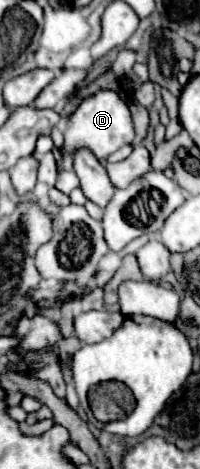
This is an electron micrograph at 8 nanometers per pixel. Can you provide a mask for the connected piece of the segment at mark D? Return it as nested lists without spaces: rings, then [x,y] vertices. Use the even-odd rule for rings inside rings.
[[[102,90],[86,98],[74,112],[72,126],[64,134],[64,150],[72,154],[78,148],[90,148],[96,154],[96,158],[106,158],[112,152],[116,152],[122,144],[128,144],[132,140],[134,140],[134,126],[128,106],[116,96],[116,92]]]

